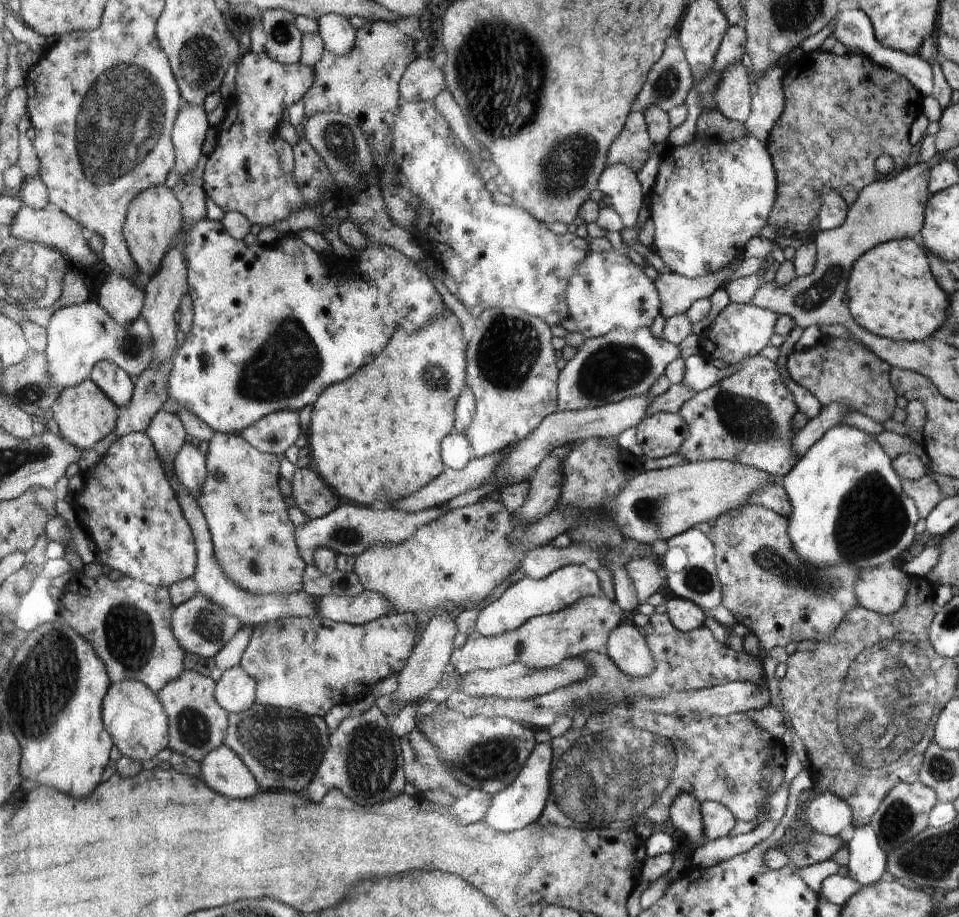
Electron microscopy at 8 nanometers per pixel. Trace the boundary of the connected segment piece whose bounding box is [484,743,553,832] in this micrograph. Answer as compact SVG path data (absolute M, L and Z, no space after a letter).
M538 743L522 767L516 782L506 787L504 791L491 795L491 805L488 807L488 814L485 814L484 824L490 824L490 828L498 828L497 831L500 832L523 829L530 824L536 824L551 795L552 757L553 750L550 743Z

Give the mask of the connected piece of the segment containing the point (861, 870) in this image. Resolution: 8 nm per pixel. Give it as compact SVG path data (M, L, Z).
M868 825L855 827L849 848L848 876L861 885L871 885L885 878L887 854L880 848L874 829Z

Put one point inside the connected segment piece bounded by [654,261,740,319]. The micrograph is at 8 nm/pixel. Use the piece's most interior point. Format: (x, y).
(677, 292)

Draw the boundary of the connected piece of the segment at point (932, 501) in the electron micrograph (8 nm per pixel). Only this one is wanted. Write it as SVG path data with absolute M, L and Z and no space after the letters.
M930 474L922 477L918 481L902 480L902 488L906 494L913 498L924 520L928 513L943 499L938 483Z

